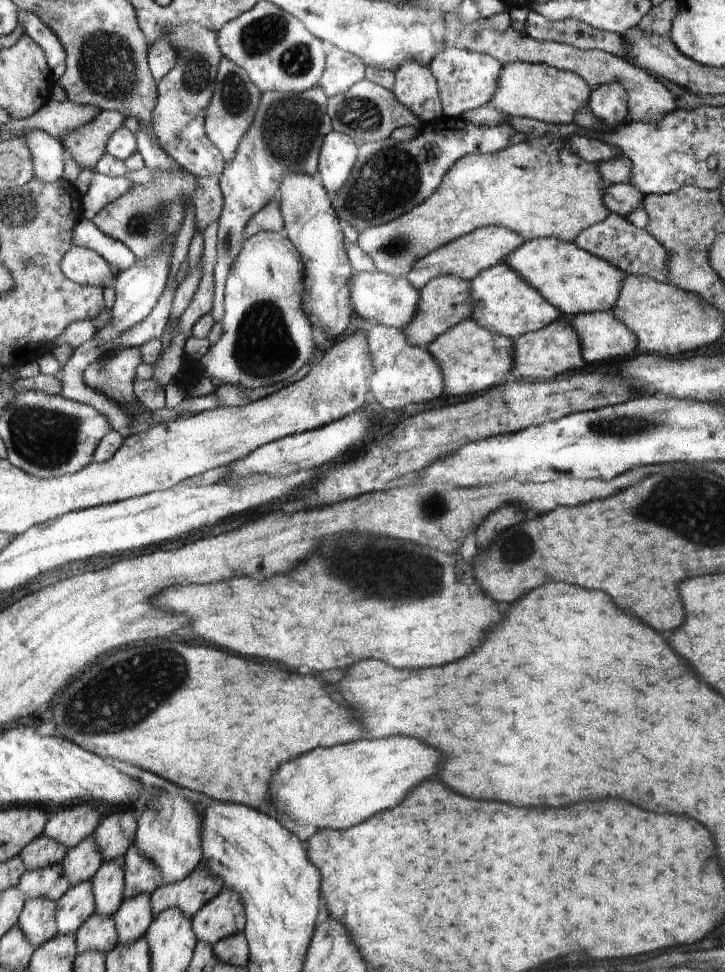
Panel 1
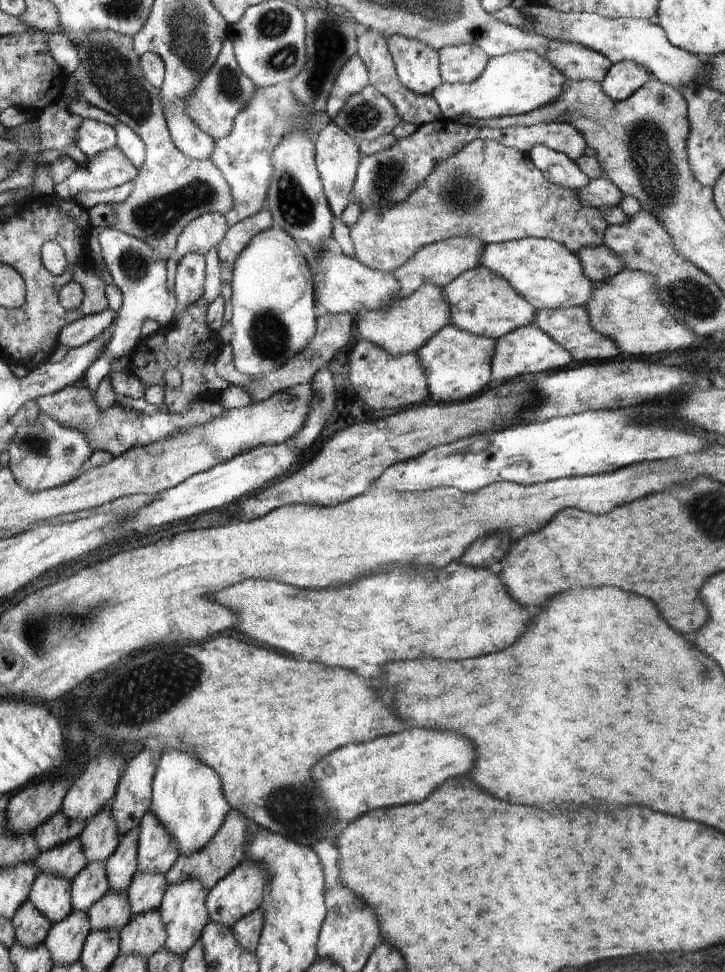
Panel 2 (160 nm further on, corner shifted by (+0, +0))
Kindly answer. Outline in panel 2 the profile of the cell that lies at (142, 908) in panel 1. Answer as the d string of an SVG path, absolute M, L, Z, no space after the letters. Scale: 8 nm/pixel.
M158 871L136 873L134 880L126 890L131 906L131 918L158 909L167 889L167 878L164 873Z

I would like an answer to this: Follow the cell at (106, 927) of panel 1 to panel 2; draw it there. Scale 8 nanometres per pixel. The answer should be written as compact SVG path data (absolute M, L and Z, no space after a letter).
M109 889L88 910L91 928L94 930L118 929L131 919L131 906L127 891L118 892Z

